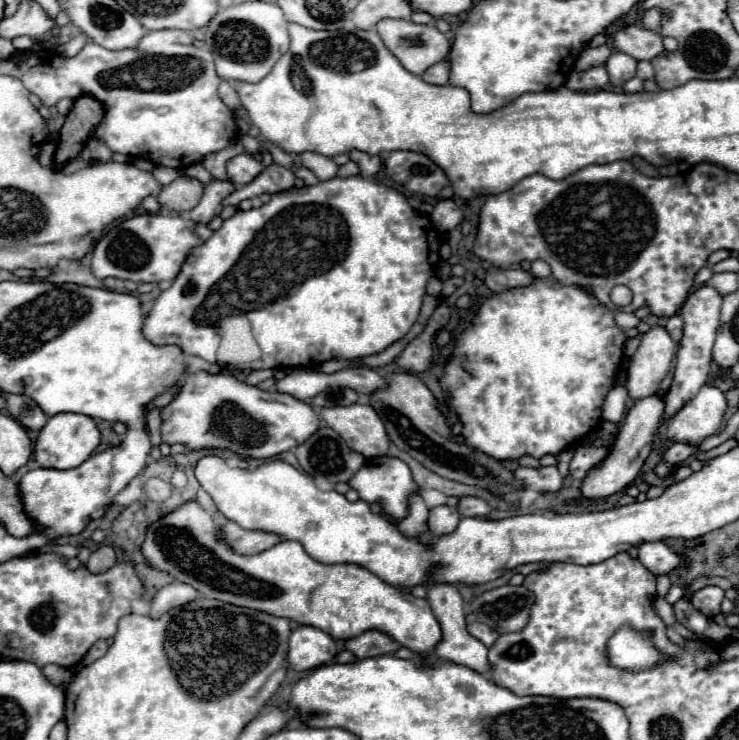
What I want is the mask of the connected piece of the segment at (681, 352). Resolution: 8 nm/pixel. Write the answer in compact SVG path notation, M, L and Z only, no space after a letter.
M698 287L680 309L680 315L684 319L684 331L676 353L676 365L670 389L664 395L664 417L662 423L672 419L688 401L694 399L698 389L708 381L710 373L710 361L712 361L712 345L720 327L720 307L722 307L722 295L712 287Z

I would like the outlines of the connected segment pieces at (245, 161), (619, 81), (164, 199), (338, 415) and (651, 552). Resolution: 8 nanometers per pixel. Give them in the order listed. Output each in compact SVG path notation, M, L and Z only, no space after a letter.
M242 153L242 155L236 155L228 161L226 165L226 171L228 171L228 179L240 187L240 185L246 185L250 183L260 171L262 171L262 163L256 161L252 155L248 153Z
M614 51L606 61L606 71L610 75L610 83L614 87L622 87L628 79L636 77L636 59L626 53Z
M180 175L170 185L162 187L162 191L158 195L158 203L162 207L168 207L168 209L180 213L180 211L188 211L188 209L196 207L202 193L204 193L204 185L198 179Z
M354 403L350 407L330 407L330 409L320 409L320 415L330 429L334 429L356 453L362 453L366 459L384 457L388 453L390 439L386 437L386 429L378 417L378 413L374 413L374 409L370 409L370 405Z
M650 541L646 545L640 545L638 561L652 573L652 575L666 575L678 565L682 565L682 557L674 553L670 547L666 547L662 541Z

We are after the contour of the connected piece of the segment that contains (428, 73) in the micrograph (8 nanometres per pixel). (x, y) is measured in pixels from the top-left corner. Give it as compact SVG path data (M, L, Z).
M440 61L440 63L434 63L432 67L428 67L424 71L422 79L426 83L432 83L432 85L446 85L448 83L448 73L450 73L448 71L448 65L444 61Z

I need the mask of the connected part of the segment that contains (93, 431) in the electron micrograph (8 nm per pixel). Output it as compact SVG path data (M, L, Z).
M58 413L52 415L46 421L46 425L38 431L38 439L34 445L34 461L40 467L74 469L90 457L90 453L98 447L98 443L100 443L100 431L90 417L76 413Z

